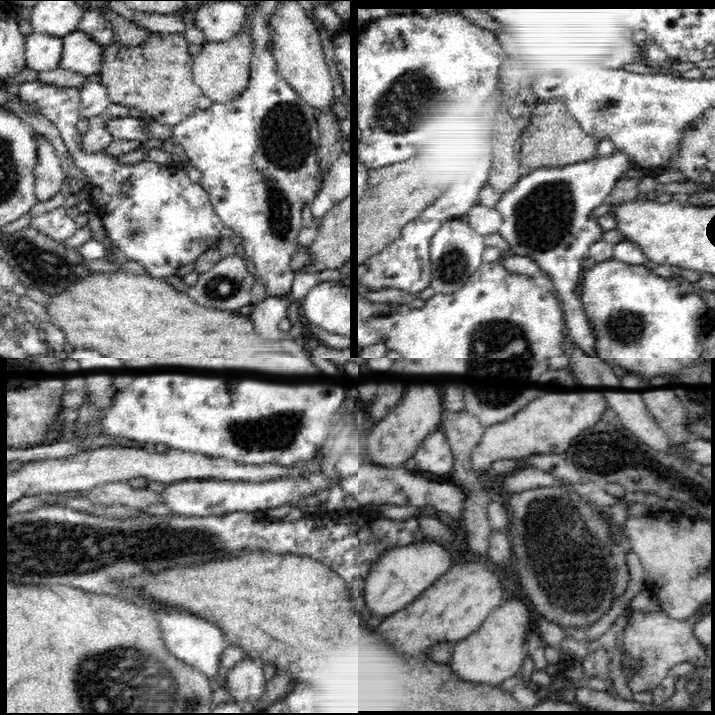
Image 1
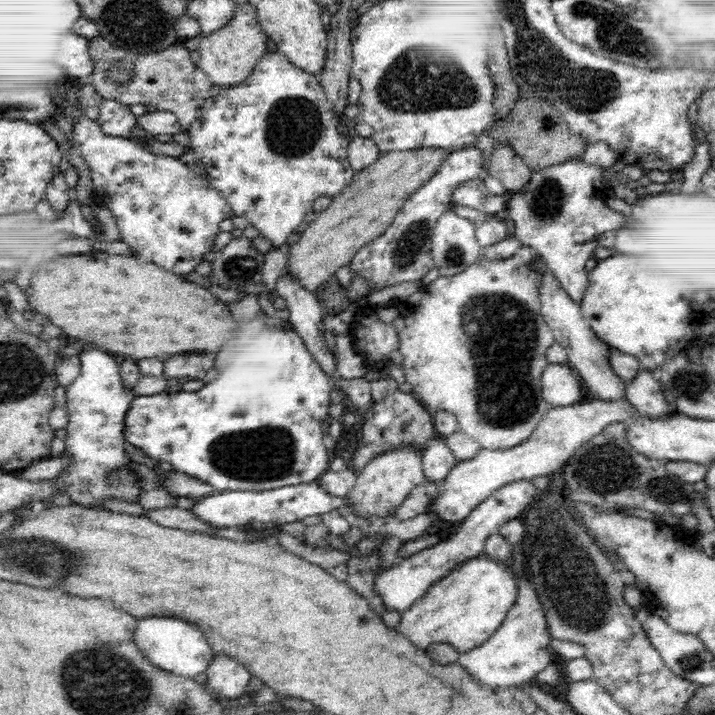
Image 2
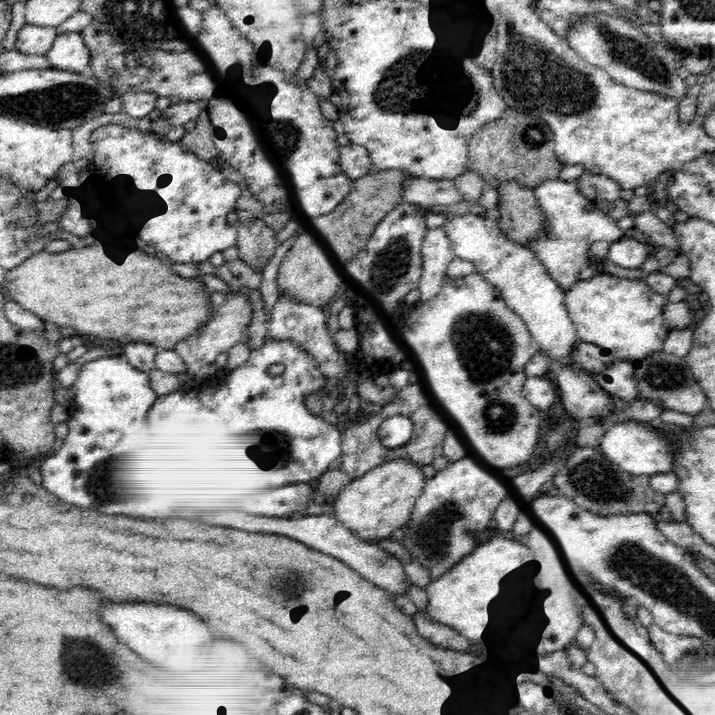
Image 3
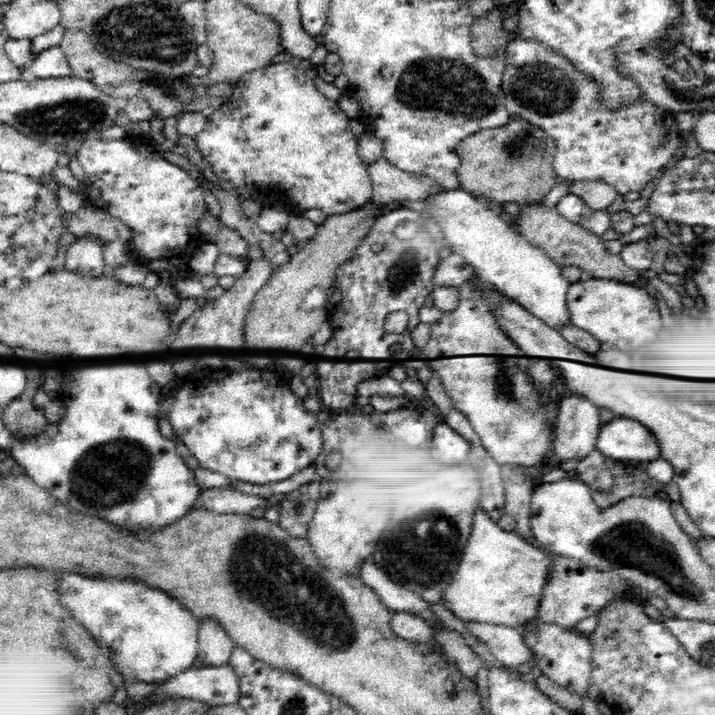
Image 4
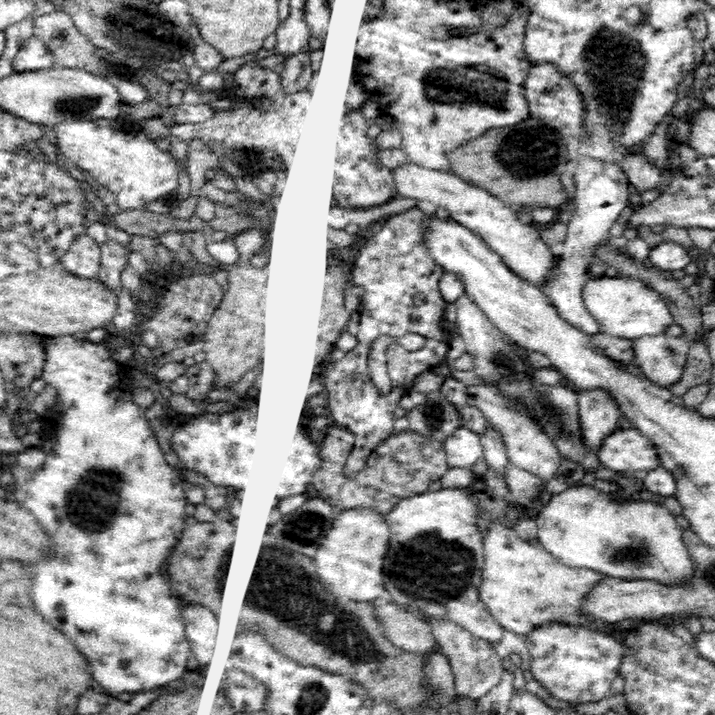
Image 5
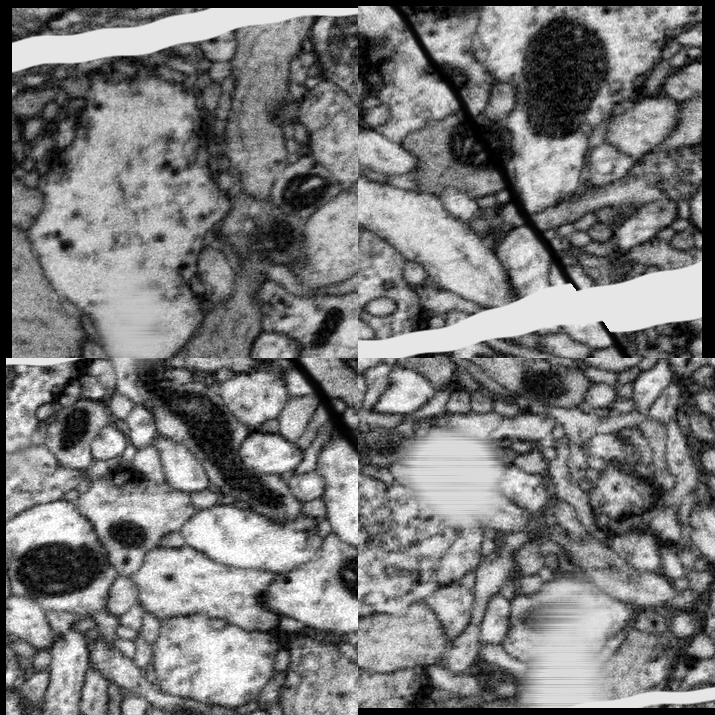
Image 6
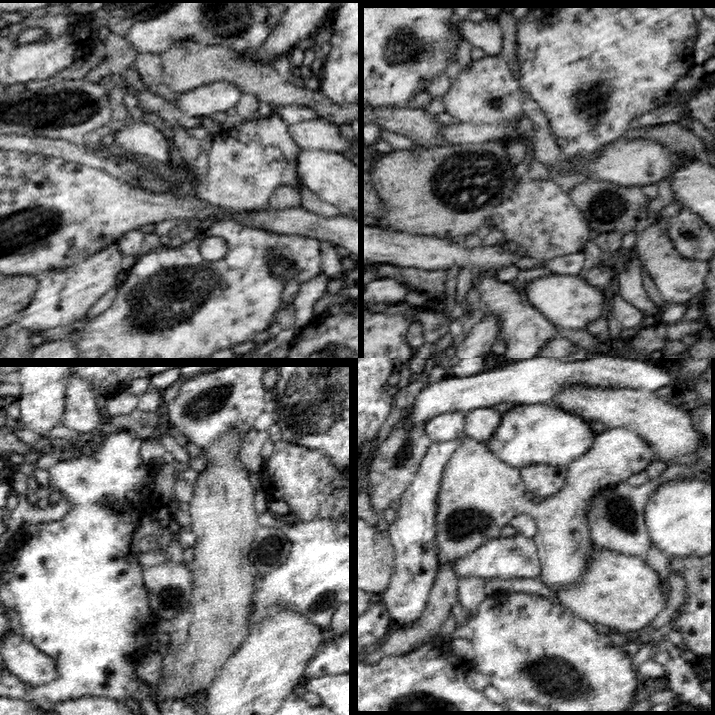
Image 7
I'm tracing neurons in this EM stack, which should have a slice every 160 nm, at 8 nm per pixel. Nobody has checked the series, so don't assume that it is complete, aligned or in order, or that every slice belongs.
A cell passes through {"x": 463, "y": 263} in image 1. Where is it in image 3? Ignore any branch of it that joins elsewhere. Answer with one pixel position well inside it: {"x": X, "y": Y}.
{"x": 437, "y": 253}

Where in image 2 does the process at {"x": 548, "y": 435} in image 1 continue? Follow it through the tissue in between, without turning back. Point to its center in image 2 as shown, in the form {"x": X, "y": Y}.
{"x": 564, "y": 429}

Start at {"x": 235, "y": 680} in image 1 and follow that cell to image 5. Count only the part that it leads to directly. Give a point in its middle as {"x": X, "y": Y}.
{"x": 202, "y": 627}

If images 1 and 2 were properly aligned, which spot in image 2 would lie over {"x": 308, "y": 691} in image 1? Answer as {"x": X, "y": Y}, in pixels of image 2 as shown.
{"x": 301, "y": 698}

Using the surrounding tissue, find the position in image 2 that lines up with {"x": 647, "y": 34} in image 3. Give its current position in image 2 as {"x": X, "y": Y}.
{"x": 651, "y": 31}

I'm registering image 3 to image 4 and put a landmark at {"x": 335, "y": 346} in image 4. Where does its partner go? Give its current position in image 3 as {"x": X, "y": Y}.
{"x": 350, "y": 324}

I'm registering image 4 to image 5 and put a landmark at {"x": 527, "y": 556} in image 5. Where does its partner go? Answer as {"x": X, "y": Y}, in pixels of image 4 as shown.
{"x": 511, "y": 547}

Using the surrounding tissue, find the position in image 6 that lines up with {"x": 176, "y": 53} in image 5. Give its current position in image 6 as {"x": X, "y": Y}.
{"x": 550, "y": 384}

